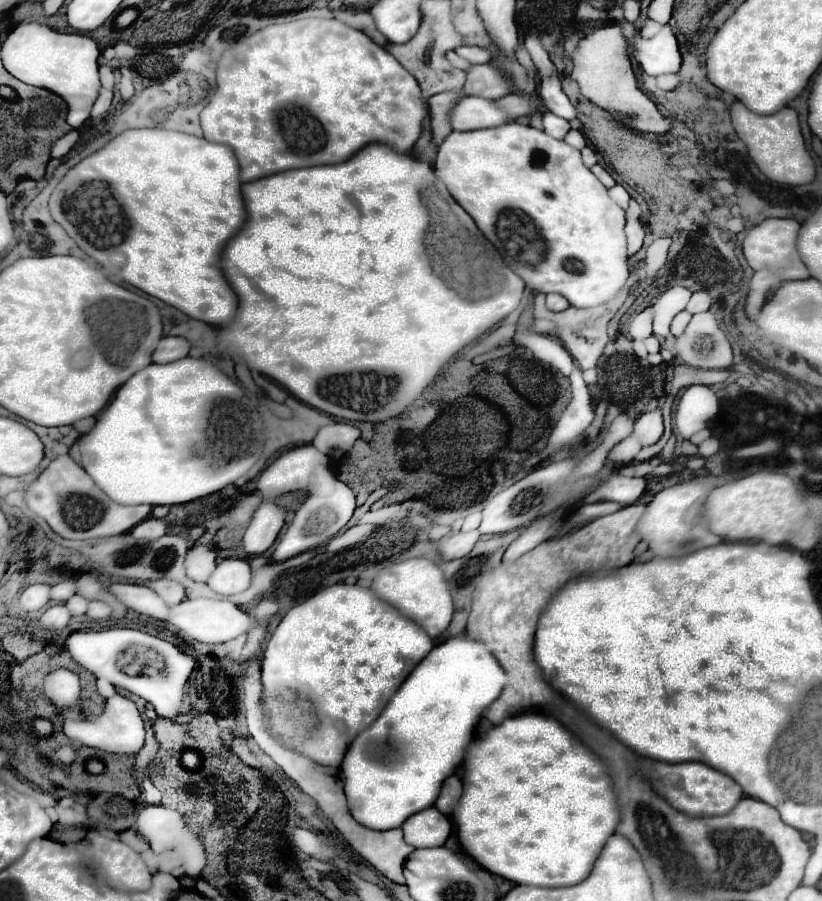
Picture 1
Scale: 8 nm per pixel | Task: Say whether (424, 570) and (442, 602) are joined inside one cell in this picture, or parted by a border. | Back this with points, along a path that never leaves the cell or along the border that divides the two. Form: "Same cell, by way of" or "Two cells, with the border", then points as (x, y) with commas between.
Same cell, by way of (435, 585)

